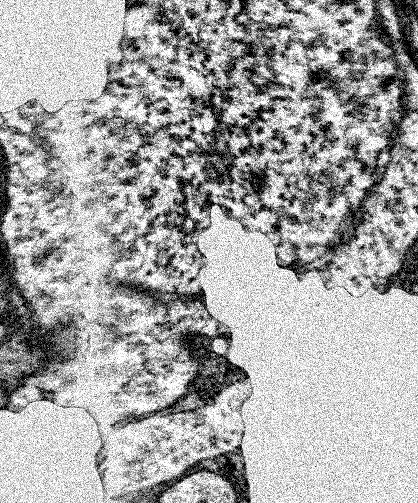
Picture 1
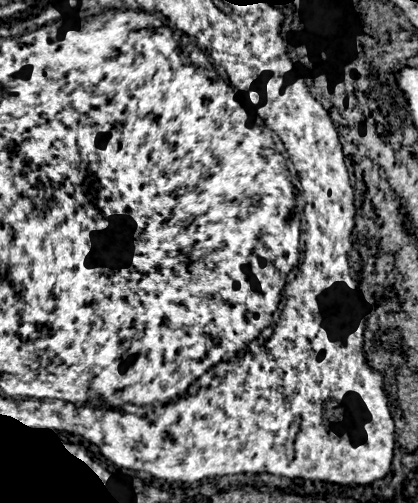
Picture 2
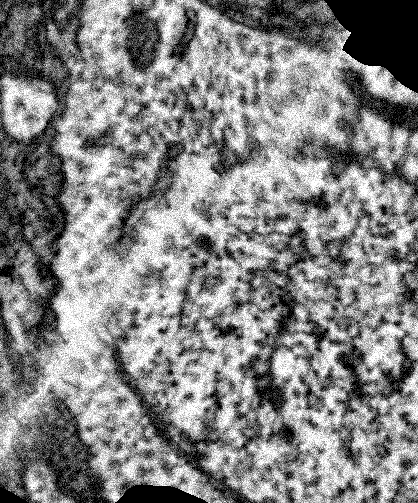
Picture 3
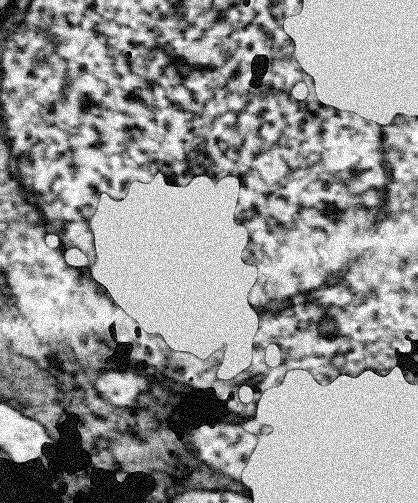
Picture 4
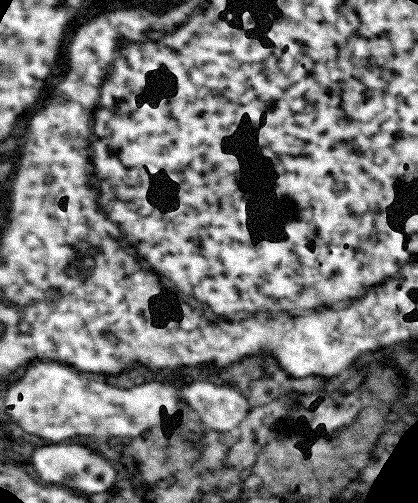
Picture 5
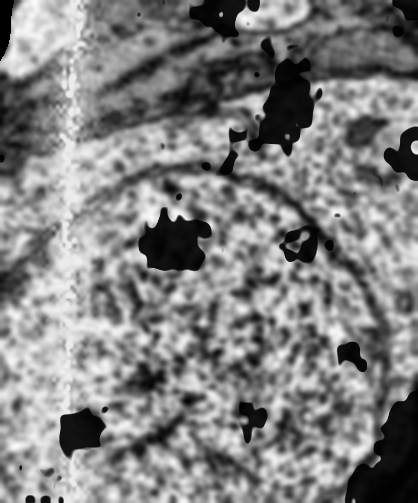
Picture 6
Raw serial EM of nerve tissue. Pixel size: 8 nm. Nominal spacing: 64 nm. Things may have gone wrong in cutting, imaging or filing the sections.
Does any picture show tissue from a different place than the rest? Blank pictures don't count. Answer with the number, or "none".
none

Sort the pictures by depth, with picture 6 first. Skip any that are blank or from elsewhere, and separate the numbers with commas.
6, 2, 3, 4, 5, 1

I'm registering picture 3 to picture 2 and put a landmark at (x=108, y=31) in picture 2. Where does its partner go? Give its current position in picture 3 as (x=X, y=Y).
(x=249, y=485)

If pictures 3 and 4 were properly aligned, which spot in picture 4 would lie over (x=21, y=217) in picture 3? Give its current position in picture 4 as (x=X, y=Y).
(x=132, y=407)

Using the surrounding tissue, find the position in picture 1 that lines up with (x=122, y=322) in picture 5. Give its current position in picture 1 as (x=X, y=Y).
(x=173, y=358)

